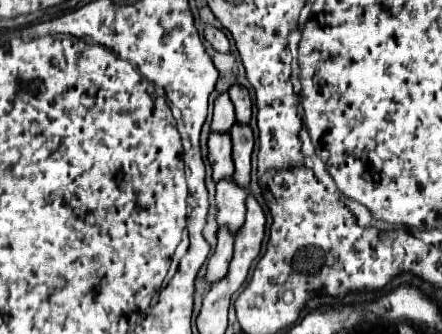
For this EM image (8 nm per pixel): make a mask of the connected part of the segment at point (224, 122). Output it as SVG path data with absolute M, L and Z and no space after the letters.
M219 93L219 97L215 99L211 129L217 131L217 133L225 133L225 131L231 129L233 123L235 123L235 109L233 109L233 103L231 103L231 99L229 99L227 93Z

